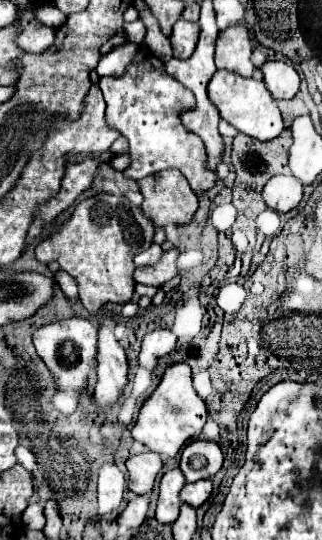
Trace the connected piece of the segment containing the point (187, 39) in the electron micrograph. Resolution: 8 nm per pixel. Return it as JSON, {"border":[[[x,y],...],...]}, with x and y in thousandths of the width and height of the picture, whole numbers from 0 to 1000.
{"border":[[[547,39],[540,57],[528,65],[528,80],[540,91],[540,106],[553,109],[584,109],[602,98],[609,76],[615,76],[615,43],[590,43],[590,39]]]}

